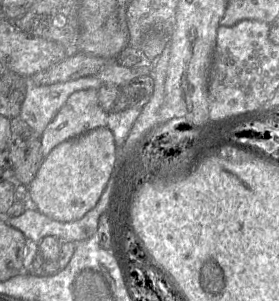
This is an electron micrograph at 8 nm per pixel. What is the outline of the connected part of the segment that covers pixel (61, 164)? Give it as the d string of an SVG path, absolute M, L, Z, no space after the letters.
M99 127L57 145L44 158L27 187L28 202L39 212L59 222L81 219L99 201L114 169L116 145L108 127Z

